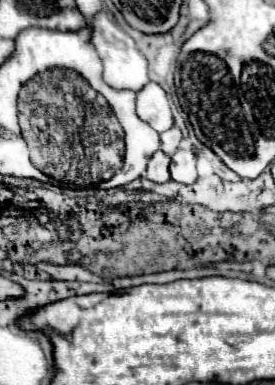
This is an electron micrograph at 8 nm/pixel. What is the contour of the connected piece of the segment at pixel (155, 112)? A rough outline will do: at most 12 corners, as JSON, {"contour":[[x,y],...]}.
{"contour":[[157,83],[137,93],[137,115],[161,133],[179,127],[181,143],[187,114],[178,97]]}

